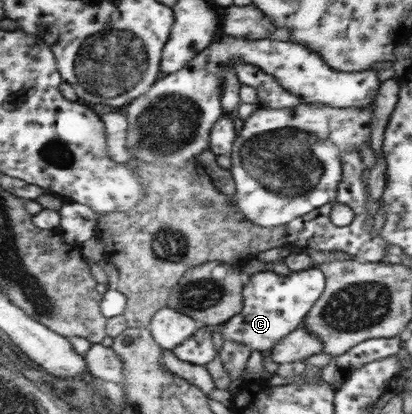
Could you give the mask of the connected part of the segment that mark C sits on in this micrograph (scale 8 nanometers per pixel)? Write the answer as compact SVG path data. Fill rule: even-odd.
M316 266L287 276L267 270L254 273L250 276L249 283L242 288L244 303L241 312L230 318L219 333L225 341L239 341L261 353L271 350L276 342L302 324L325 285L326 276Z

